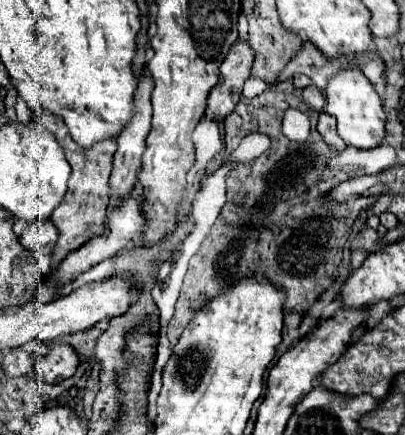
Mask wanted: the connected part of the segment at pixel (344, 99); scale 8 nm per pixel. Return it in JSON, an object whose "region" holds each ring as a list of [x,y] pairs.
{"region":[[[345,69],[335,75],[327,85],[327,105],[325,113],[337,119],[339,137],[357,149],[375,149],[385,139],[385,111],[383,103],[371,85],[371,81],[359,69]]]}

